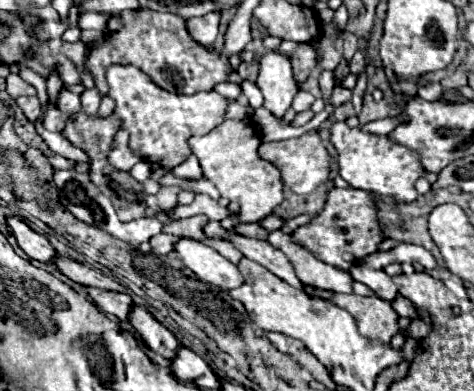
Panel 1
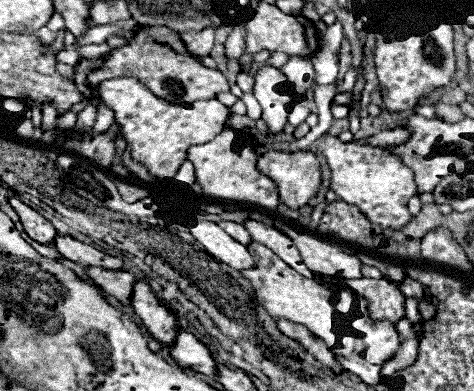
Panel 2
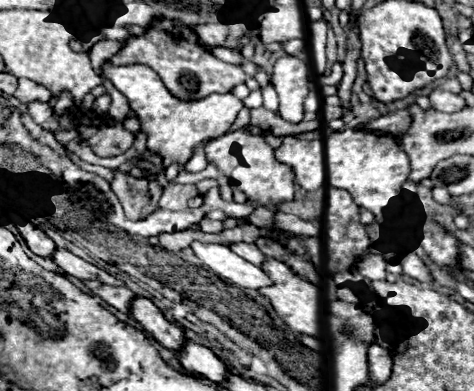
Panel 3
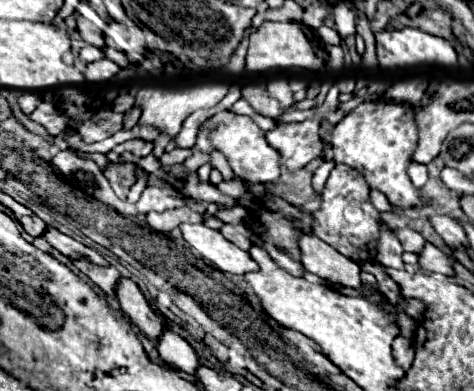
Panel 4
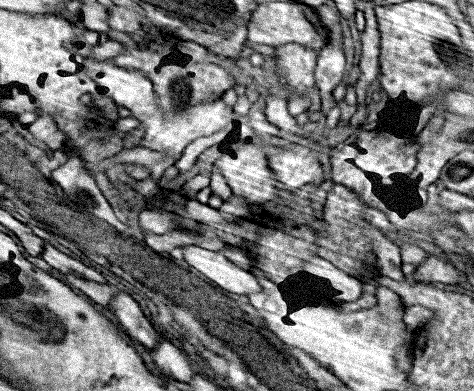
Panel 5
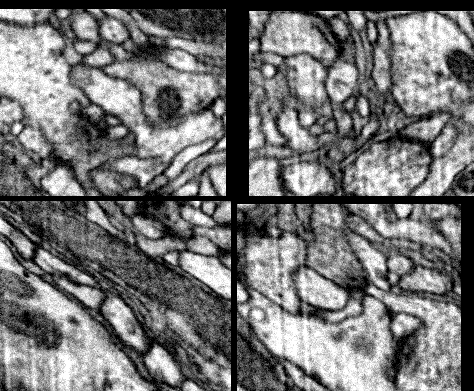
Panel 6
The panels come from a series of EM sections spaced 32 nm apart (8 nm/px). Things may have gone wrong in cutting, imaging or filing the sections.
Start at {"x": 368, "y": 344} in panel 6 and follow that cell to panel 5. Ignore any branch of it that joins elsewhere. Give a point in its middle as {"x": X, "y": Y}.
{"x": 359, "y": 348}

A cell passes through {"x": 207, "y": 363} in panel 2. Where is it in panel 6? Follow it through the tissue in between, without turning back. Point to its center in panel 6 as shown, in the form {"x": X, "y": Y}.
{"x": 163, "y": 368}

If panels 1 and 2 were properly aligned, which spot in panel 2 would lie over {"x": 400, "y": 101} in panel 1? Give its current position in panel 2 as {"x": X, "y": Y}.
{"x": 395, "y": 116}

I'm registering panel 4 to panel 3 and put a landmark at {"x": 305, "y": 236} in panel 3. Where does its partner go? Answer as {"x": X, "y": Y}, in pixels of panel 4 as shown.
{"x": 289, "y": 218}

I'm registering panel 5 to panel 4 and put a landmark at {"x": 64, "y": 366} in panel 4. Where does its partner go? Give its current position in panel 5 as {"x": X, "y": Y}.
{"x": 64, "y": 376}

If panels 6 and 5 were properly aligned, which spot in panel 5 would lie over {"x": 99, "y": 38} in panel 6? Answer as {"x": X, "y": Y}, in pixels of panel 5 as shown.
{"x": 110, "y": 30}

